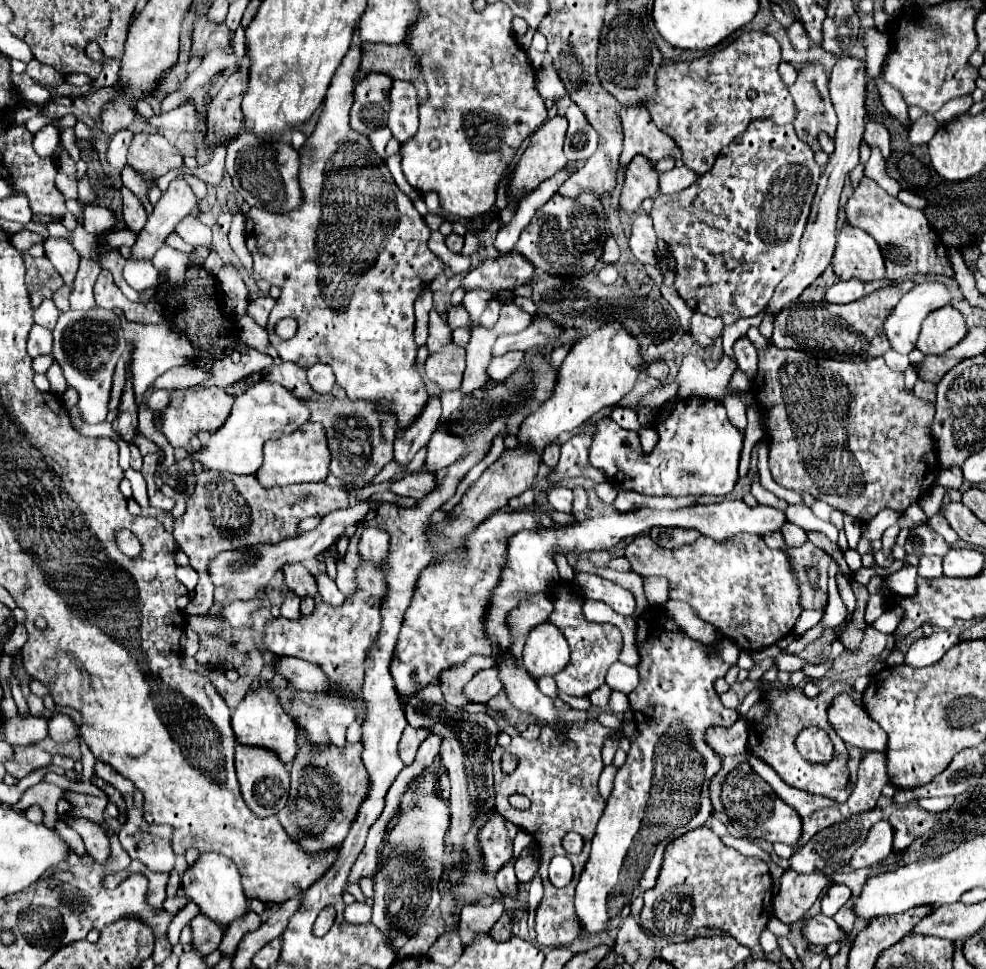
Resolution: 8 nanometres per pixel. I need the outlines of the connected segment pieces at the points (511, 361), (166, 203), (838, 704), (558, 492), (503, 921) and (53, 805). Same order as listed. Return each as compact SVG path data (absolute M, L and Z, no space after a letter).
M509 351L501 357L495 357L489 365L489 373L493 381L503 381L511 377L515 371L519 371L525 365L525 351Z
M185 179L171 181L163 193L155 211L149 215L147 225L139 231L137 243L131 247L131 259L153 257L155 251L165 243L167 235L175 231L175 225L197 209L197 197Z
M849 693L837 695L829 705L829 723L837 731L837 735L863 751L883 751L887 745L887 735L863 707L855 703L855 699Z
M551 487L551 489L547 491L547 501L549 501L551 509L571 513L573 493L571 493L571 489L565 489L565 487Z
M503 913L503 917L493 925L491 935L499 937L499 941L505 941L507 937L511 937L511 917L507 913Z
M41 781L25 791L19 803L19 811L29 808L31 805L38 804L44 812L44 820L46 827L54 829L55 821L59 816L57 813L57 804L64 798L65 790L49 783Z

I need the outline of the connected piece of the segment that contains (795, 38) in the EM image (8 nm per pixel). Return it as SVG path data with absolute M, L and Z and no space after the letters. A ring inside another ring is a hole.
M795 21L795 23L787 29L787 37L789 37L789 41L791 41L791 45L793 45L793 49L795 49L797 53L809 51L809 37L807 37L807 33L805 33L805 29L803 29L803 25L801 25L799 21Z

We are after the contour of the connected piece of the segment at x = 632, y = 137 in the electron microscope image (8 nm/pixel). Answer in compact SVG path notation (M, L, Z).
M621 103L619 117L625 133L621 153L623 165L627 165L635 155L655 161L663 157L675 157L679 161L679 149L675 149L675 143L655 127L651 115L641 103Z

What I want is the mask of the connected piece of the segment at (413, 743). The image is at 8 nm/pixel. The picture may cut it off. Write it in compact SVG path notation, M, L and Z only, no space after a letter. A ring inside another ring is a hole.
M407 727L407 729L403 731L401 743L399 743L399 757L403 759L405 765L411 765L411 763L413 763L419 745L421 745L427 737L429 737L429 733L423 733L423 729Z

